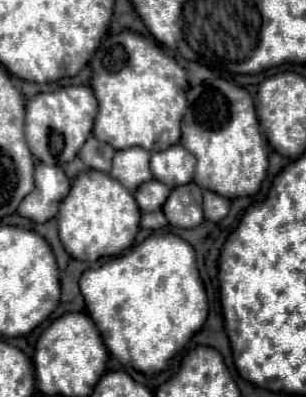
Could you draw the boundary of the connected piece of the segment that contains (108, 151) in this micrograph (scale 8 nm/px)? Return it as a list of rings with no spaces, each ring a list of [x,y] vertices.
[[[88,137],[88,141],[84,143],[84,147],[80,149],[78,157],[84,161],[86,167],[90,169],[98,169],[98,171],[110,171],[110,165],[112,165],[112,155],[114,155],[114,149],[108,145],[108,143],[102,143],[98,141],[96,137]]]

